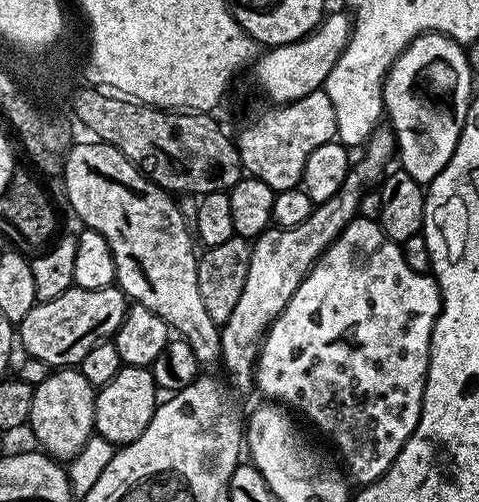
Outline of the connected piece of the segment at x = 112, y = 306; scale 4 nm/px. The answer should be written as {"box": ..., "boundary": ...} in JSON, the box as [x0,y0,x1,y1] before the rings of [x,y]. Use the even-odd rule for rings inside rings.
{"box":[17,286,129,369],"boundary":[[[73,286],[69,290],[65,290],[65,294],[53,298],[49,302],[36,302],[33,310],[29,310],[29,314],[25,314],[25,318],[17,326],[17,340],[23,343],[23,348],[28,357],[40,359],[50,365],[52,369],[69,368],[78,366],[85,358],[85,354],[89,354],[89,350],[93,350],[93,346],[97,346],[103,341],[110,341],[115,335],[115,331],[121,326],[121,322],[125,318],[129,307],[127,295],[124,294],[117,286],[110,288],[80,288]]]}

